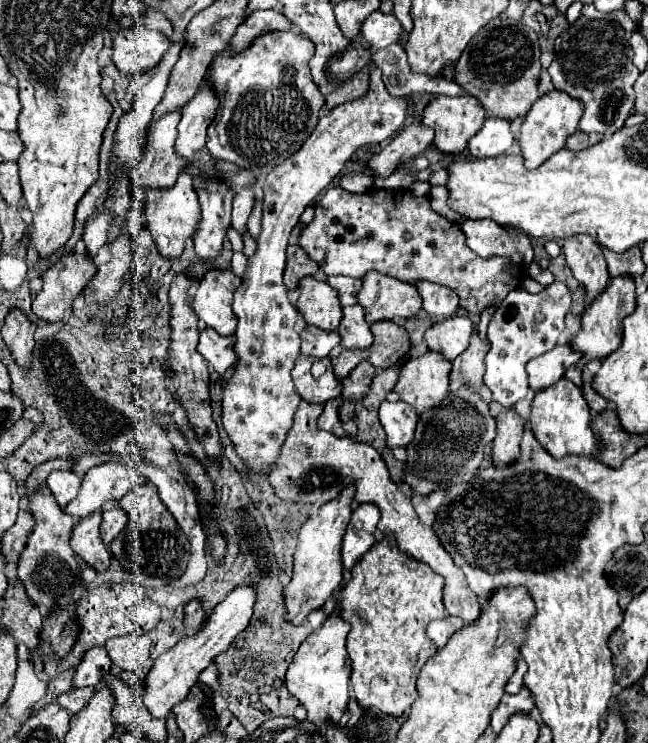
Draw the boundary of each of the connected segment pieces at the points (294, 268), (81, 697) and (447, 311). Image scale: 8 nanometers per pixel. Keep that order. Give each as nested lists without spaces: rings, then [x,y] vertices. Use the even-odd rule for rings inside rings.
[[[290,245],[288,247],[288,257],[286,257],[286,271],[284,271],[284,285],[294,291],[300,283],[302,277],[308,275],[316,275],[318,273],[318,265],[316,261],[312,261],[298,245]]]
[[[84,687],[84,689],[76,689],[76,691],[68,691],[68,693],[62,693],[58,697],[58,703],[64,705],[64,709],[68,713],[78,713],[90,699],[92,695],[96,693],[94,687]]]
[[[416,281],[414,283],[420,297],[422,297],[422,309],[434,317],[434,319],[444,319],[456,313],[458,309],[458,297],[452,289],[430,283],[430,281]]]

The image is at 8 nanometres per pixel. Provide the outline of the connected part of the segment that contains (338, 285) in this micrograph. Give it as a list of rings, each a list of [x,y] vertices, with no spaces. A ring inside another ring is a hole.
[[[320,275],[322,281],[326,281],[332,289],[338,291],[338,299],[342,305],[356,305],[356,293],[360,291],[360,285],[362,281],[360,279],[354,279],[354,277],[326,277],[326,275]]]

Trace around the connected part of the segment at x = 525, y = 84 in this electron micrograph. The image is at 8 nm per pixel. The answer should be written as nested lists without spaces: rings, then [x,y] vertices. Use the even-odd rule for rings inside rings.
[[[492,19],[464,49],[454,71],[454,81],[484,105],[488,117],[512,121],[518,115],[526,115],[538,99],[538,75],[540,47],[536,31],[526,29],[520,21]]]

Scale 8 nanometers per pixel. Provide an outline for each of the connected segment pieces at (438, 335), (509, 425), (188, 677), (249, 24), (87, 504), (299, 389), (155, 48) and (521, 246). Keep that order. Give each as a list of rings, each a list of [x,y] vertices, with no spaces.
[[[454,315],[450,319],[432,323],[432,327],[428,327],[424,333],[424,341],[428,343],[428,349],[438,351],[452,361],[468,347],[470,335],[472,321],[466,315]]]
[[[504,409],[498,417],[498,435],[492,443],[494,465],[510,465],[520,455],[520,439],[524,431],[524,419],[514,409]]]
[[[248,583],[238,585],[236,589],[232,589],[232,593],[226,595],[226,599],[222,599],[214,607],[210,617],[204,621],[204,625],[198,631],[186,635],[182,641],[178,641],[172,649],[162,653],[154,661],[152,669],[144,679],[144,693],[142,693],[142,703],[146,705],[152,717],[164,719],[168,711],[188,695],[190,687],[198,683],[198,675],[214,661],[214,657],[220,655],[224,649],[228,649],[230,643],[238,637],[238,633],[242,633],[248,627],[254,601],[256,601],[256,591],[252,589],[252,585]]]
[[[256,11],[252,13],[236,31],[236,35],[230,41],[228,53],[240,53],[246,47],[252,45],[252,41],[264,33],[270,31],[288,31],[292,29],[292,23],[280,13],[280,11]]]
[[[106,461],[102,465],[92,467],[84,479],[80,493],[64,507],[66,513],[74,517],[88,517],[102,507],[102,503],[118,501],[130,491],[130,473],[128,467],[116,461]]]
[[[300,355],[294,369],[292,381],[296,393],[308,403],[326,403],[340,397],[340,381],[332,373],[330,359],[312,361],[312,357]]]
[[[144,25],[112,31],[112,61],[124,75],[152,69],[164,51],[172,45],[160,31],[150,31]]]
[[[492,219],[464,221],[460,229],[466,237],[466,245],[476,255],[508,257],[512,263],[520,263],[528,271],[528,265],[534,259],[534,252],[530,237],[526,233],[504,229],[502,225],[496,225],[496,221]]]

